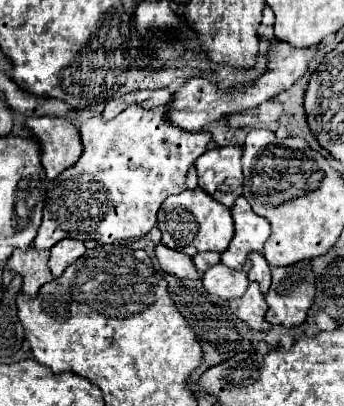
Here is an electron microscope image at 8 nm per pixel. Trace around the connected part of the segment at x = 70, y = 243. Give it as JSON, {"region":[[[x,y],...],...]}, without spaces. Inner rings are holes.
{"region":[[[62,239],[50,249],[50,271],[54,277],[60,277],[68,265],[72,265],[86,251],[84,243],[78,239]]]}

